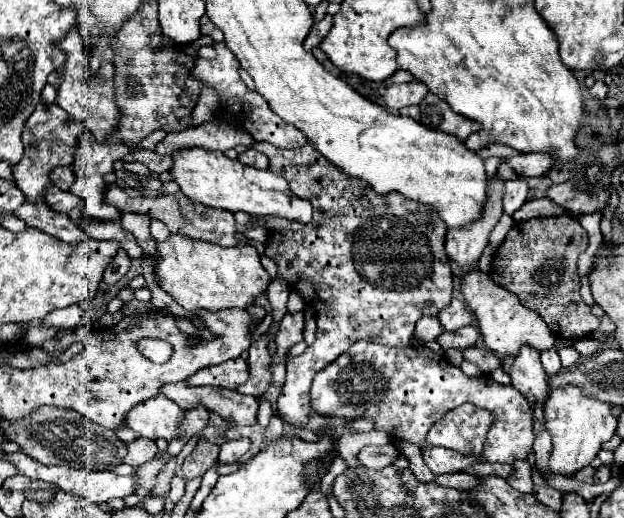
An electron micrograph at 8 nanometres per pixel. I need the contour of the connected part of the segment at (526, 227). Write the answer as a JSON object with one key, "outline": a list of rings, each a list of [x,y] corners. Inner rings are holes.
{"outline":[[[539,217],[519,221],[497,247],[489,269],[491,279],[515,293],[527,309],[533,309],[559,339],[583,339],[599,327],[599,319],[579,295],[577,257],[587,249],[587,231],[571,217]]]}

